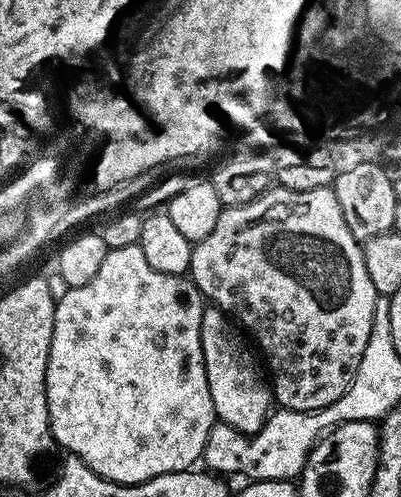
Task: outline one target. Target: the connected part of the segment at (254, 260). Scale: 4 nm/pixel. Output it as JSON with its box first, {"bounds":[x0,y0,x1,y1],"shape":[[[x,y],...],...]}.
{"bounds":[190,187,378,413],"shape":[[[273,187],[250,203],[221,208],[218,223],[214,223],[214,231],[210,231],[206,239],[193,244],[190,280],[205,302],[211,303],[227,313],[229,318],[235,319],[239,328],[251,338],[254,345],[256,340],[255,348],[257,350],[260,348],[264,352],[264,361],[268,364],[267,376],[270,378],[270,388],[274,394],[275,404],[280,409],[315,413],[318,409],[333,405],[338,399],[342,399],[342,395],[346,395],[358,371],[358,363],[362,363],[362,351],[366,351],[366,343],[370,343],[370,327],[374,323],[374,307],[378,294],[374,291],[374,283],[370,283],[370,275],[366,275],[361,242],[350,231],[350,227],[346,227],[346,219],[342,219],[342,207],[338,207],[338,199],[331,187],[306,191]]]}

